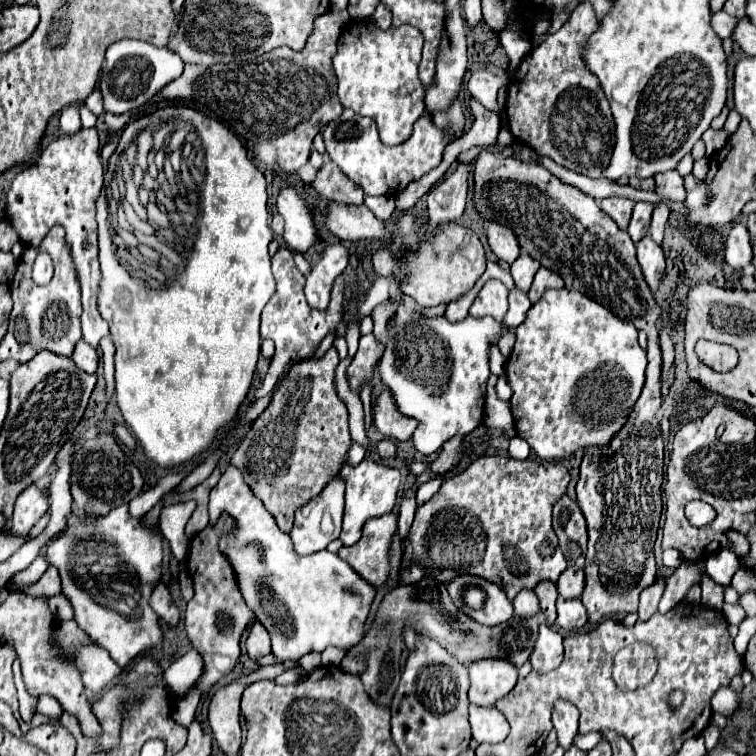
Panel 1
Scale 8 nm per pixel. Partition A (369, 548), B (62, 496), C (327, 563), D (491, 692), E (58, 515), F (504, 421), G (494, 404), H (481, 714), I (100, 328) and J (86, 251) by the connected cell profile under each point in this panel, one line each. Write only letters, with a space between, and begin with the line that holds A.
A
B E
C
D
F G
H
I J

